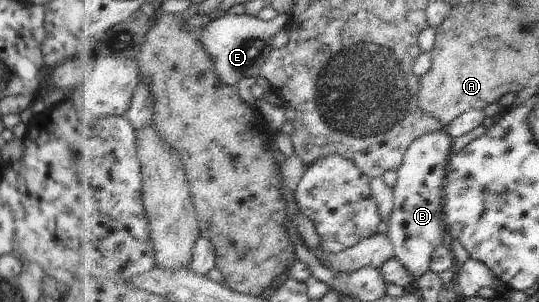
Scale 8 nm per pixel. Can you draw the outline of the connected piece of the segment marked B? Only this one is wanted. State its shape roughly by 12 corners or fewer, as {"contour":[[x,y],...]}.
{"contour":[[419,137],[396,171],[386,234],[417,279],[448,234],[456,139]]}

